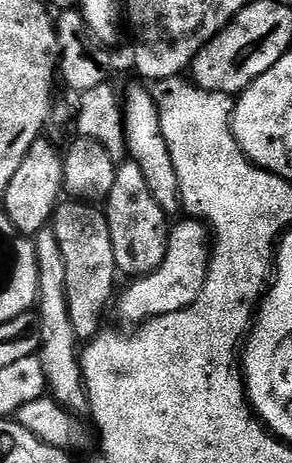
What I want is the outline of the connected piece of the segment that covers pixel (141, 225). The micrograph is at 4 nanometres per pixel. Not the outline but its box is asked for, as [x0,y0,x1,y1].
[104,160,170,276]

